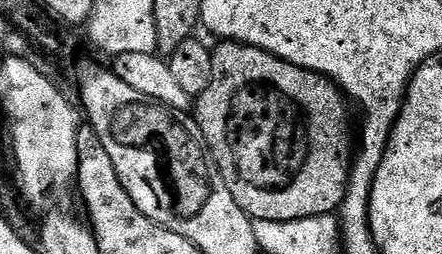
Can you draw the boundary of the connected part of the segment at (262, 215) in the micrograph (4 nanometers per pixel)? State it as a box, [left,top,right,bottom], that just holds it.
[194,41,354,221]

